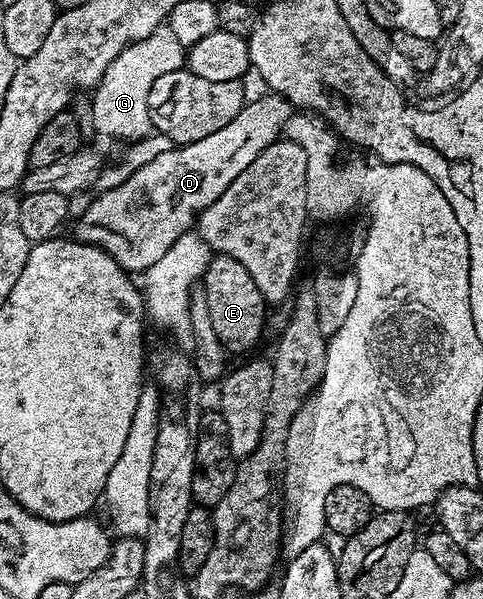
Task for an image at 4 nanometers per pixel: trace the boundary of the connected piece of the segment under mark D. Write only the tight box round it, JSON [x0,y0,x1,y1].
[76,93,294,273]

